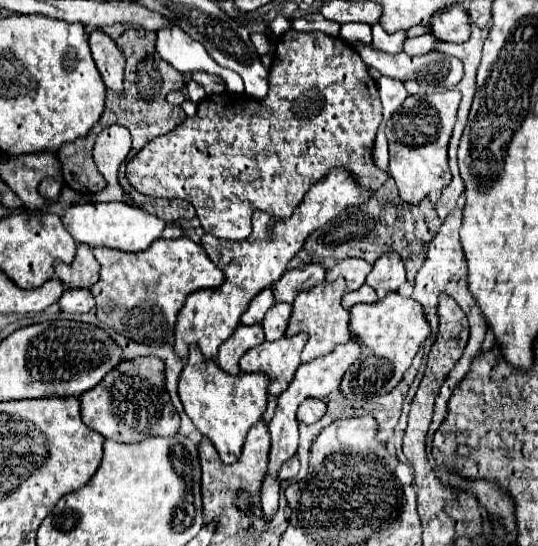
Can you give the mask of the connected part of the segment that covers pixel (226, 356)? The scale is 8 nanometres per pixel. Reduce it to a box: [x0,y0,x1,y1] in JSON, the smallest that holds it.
[217,324,265,376]

